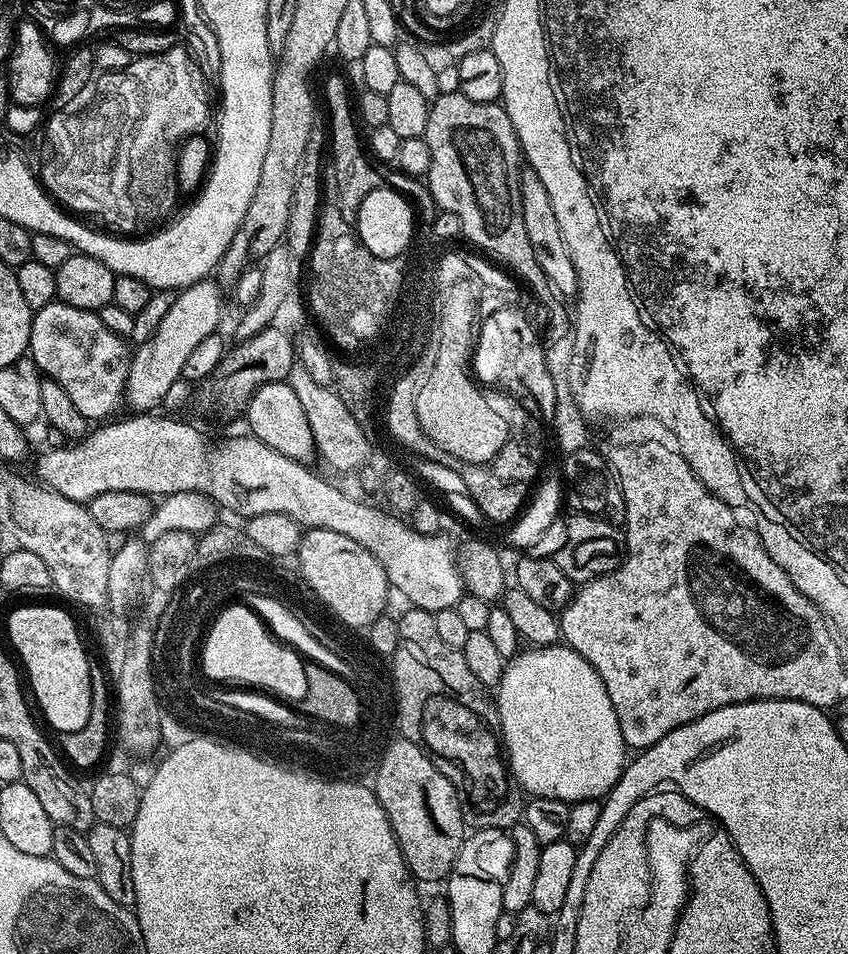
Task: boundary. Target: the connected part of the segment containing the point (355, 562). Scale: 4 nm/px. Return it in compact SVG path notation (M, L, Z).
M310 528L300 537L299 556L303 583L309 588L316 588L316 592L320 592L320 596L324 596L324 600L332 604L344 620L364 624L364 620L372 622L376 612L384 612L380 603L384 602L384 589L389 585L386 574L378 558L374 558L370 550L358 546L354 538L334 534L334 530Z

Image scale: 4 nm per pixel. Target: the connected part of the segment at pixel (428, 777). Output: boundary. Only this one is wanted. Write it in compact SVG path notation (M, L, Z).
M396 738L389 748L387 745L376 770L380 773L380 779L374 785L374 791L400 843L400 852L408 871L417 881L447 881L456 867L456 856L466 839L464 815L454 786L413 740Z

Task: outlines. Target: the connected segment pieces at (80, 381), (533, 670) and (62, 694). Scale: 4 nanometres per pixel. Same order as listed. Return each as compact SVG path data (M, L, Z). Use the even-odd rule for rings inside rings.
M53 302L35 309L32 313L32 329L28 343L30 359L40 367L41 373L47 379L58 382L58 386L66 390L70 402L78 406L80 413L89 422L95 422L95 420L104 422L117 415L116 407L122 404L122 397L125 395L128 383L130 348L128 352L127 347L129 348L129 345L115 332L111 332L106 322L102 322L99 314L90 310L78 310L78 306Z
M532 646L528 650L507 661L495 689L496 696L494 692L494 707L498 713L502 744L506 749L507 767L515 783L525 793L532 792L528 794L533 797L545 796L565 802L600 800L618 782L626 763L626 745L620 733L620 723L602 678L598 678L592 666L570 647Z
M44 604L16 608L8 616L8 636L26 673L27 687L32 696L36 695L35 707L40 716L48 719L47 727L57 728L60 734L82 730L92 713L94 668L88 665L88 652L80 641L80 632L71 614L60 608L47 608Z

